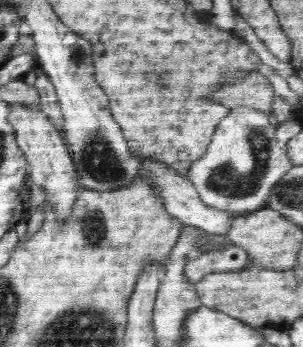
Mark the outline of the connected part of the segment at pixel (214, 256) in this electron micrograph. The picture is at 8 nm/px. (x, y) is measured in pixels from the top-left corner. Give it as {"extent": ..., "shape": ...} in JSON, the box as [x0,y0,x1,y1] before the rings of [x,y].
{"extent":[184,244,249,281],"shape":[[[225,244],[215,252],[204,253],[186,265],[184,279],[200,281],[206,274],[214,272],[238,271],[249,264],[248,254],[237,245]]]}

